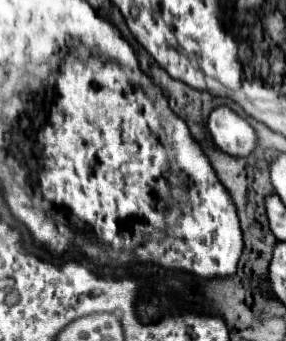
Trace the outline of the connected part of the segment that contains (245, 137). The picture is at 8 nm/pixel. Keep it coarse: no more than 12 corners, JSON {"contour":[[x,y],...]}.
{"contour":[[215,108],[207,130],[219,150],[249,156],[255,130],[231,108]]}

